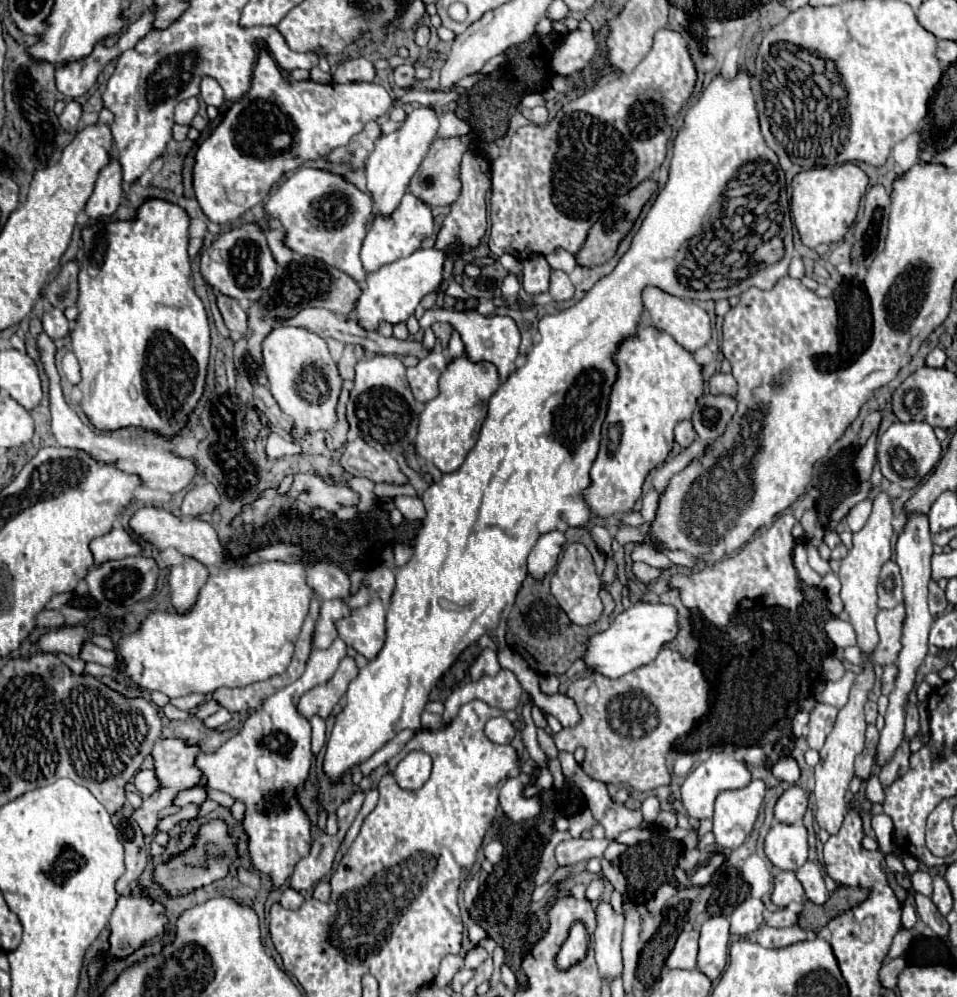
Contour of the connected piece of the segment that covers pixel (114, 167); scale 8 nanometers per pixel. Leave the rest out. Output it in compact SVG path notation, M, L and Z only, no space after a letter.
M115 153L109 155L109 163L101 169L93 195L87 201L87 215L93 219L109 217L115 213L123 193L123 175L121 175L121 163Z

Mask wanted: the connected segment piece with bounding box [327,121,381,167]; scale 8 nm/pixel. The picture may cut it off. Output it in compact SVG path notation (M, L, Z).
M369 121L369 123L365 123L365 127L359 135L351 137L349 145L333 149L327 157L337 163L351 163L353 167L363 167L369 153L373 151L373 143L379 135L381 135L379 125L375 121Z

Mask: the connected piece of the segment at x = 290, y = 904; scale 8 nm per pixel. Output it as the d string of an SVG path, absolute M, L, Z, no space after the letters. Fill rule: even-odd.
M287 887L287 889L283 891L281 899L279 899L279 903L281 903L285 909L299 909L303 901L305 901L305 899L303 899L303 895L301 895L301 893L297 893L297 891L295 891L295 889L291 889L291 887Z

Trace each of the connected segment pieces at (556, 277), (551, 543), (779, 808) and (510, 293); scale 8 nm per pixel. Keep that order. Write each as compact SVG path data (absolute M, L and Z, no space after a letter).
M553 271L551 273L551 287L549 287L549 295L553 301L567 301L573 297L573 283L569 279L567 273L563 271Z
M549 531L539 537L539 541L533 547L533 551L529 553L529 561L527 561L529 573L535 579L541 581L543 575L555 567L563 543L565 543L565 533L561 533L561 531Z
M791 785L775 803L775 819L781 823L801 823L807 811L807 793L799 785Z
M507 275L505 283L503 283L503 297L515 297L519 293L519 289L521 289L519 279L515 275Z

